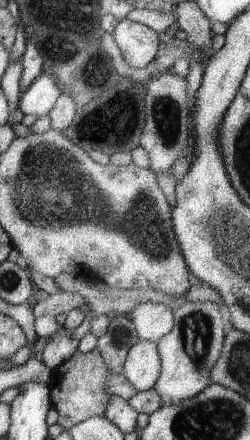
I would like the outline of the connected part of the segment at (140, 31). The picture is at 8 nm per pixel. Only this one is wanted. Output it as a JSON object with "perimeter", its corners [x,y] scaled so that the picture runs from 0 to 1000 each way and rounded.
{"perimeter":[[[496,41],[444,77],[492,139],[528,157],[580,155],[640,123],[624,73],[580,57]]]}

